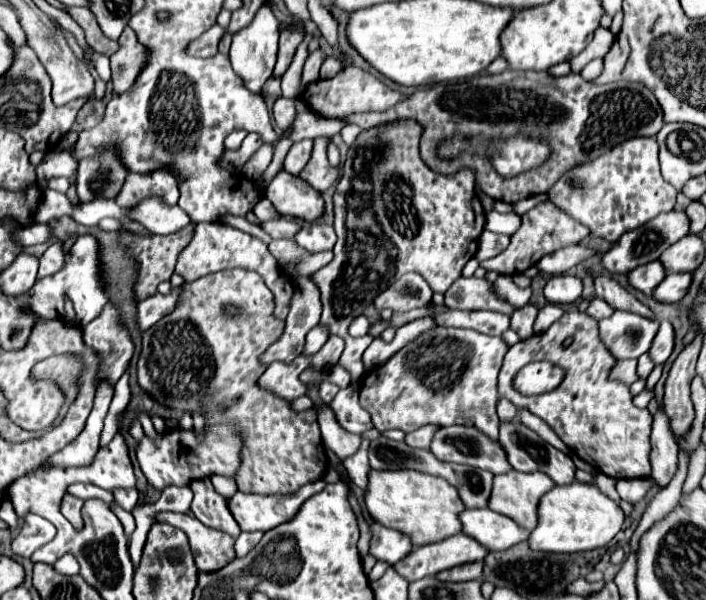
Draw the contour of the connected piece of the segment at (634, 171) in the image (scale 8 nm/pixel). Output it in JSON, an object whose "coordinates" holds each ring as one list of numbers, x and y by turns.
{"coordinates":[[630,138,616,144,602,156,586,162,574,164,560,180,546,192,548,200,562,208,580,224,590,228,590,234,616,242,624,232,636,230,654,216,674,210,676,188,666,184,658,166,658,142,654,138]]}

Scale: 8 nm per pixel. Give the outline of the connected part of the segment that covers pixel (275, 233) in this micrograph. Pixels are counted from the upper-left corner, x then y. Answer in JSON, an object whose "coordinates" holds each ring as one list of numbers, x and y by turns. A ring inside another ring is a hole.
{"coordinates":[[280,218,262,222,262,230,266,230,272,238,294,238,302,230,302,226,294,218]]}

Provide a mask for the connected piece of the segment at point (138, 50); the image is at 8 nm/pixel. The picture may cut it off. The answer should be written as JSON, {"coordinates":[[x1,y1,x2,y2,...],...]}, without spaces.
{"coordinates":[[130,26,124,28,118,44,120,48,110,56,112,84,114,92,126,92,138,72,142,72,142,64,146,64,146,48,138,44,138,38]]}

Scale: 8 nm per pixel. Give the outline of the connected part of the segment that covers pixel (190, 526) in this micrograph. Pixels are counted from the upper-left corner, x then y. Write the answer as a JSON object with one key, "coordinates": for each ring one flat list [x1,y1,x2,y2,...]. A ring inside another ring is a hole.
{"coordinates":[[158,512,156,522,166,522,186,532,186,536,190,538,192,556,196,560,198,570,202,572,220,570,224,564,228,564,236,556,232,536,216,528,206,528,198,518,190,514]]}

